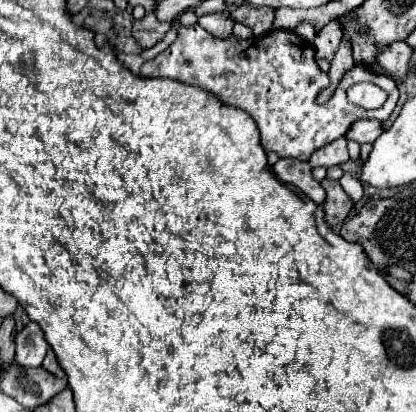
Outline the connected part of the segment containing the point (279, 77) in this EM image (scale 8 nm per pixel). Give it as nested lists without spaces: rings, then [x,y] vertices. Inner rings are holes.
[[[179,19],[173,21],[173,27],[177,29],[177,39],[163,53],[153,57],[151,61],[145,61],[141,67],[141,75],[171,77],[181,83],[201,87],[219,97],[223,105],[249,113],[261,131],[261,147],[275,151],[279,157],[309,161],[313,151],[343,137],[355,121],[385,121],[397,105],[399,89],[395,81],[387,75],[379,75],[375,71],[371,73],[369,65],[363,63],[353,65],[349,71],[345,71],[329,103],[317,105],[315,97],[323,87],[329,85],[329,73],[321,71],[321,67],[317,65],[313,45],[299,37],[295,31],[271,29],[265,35],[245,41],[237,35],[217,39],[201,25],[185,27],[179,23]],[[359,81],[371,81],[385,89],[389,93],[385,105],[375,111],[367,111],[349,103],[347,89]]]

